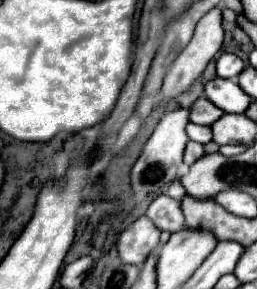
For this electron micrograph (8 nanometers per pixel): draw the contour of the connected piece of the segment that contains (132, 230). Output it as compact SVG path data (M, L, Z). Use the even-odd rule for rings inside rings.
M148 216L136 218L122 234L118 236L116 248L120 254L120 260L124 264L136 264L142 266L146 256L158 246L160 238L160 228L152 224Z

